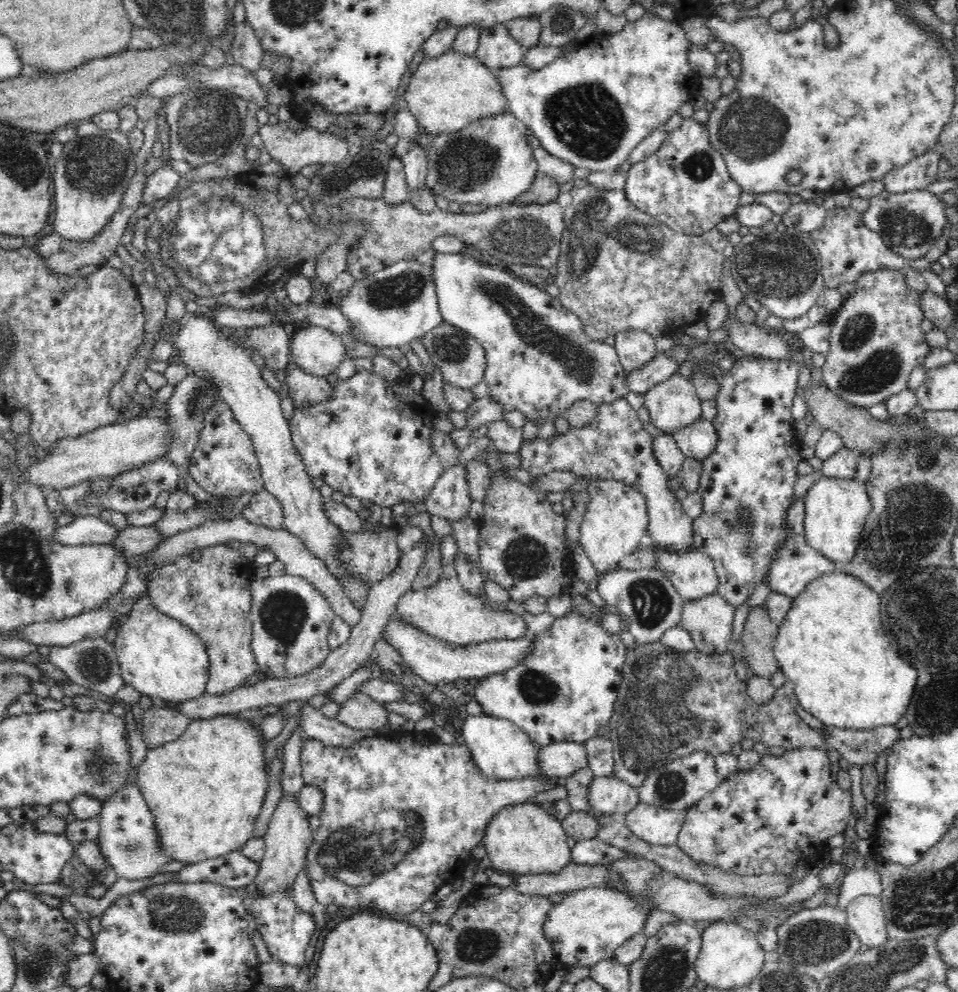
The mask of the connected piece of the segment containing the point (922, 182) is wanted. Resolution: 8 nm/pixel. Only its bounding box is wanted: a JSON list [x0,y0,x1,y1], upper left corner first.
[883,149,941,193]

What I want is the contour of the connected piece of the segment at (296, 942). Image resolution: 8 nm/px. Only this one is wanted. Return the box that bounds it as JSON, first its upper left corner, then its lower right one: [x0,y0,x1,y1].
[254,891,316,967]

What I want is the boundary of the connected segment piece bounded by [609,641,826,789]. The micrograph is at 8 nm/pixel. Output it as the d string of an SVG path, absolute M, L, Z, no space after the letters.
M656 641L630 650L609 724L615 760L613 775L638 789L654 769L664 767L672 760L696 750L706 750L716 757L722 752L730 752L734 744L742 743L746 738L751 738L754 743L765 744L767 748L783 746L786 751L826 747L826 738L812 730L796 713L799 702L790 681L776 690L772 700L758 704L747 693L747 683L736 677L736 661L732 648L723 654L709 656L696 650L679 653Z

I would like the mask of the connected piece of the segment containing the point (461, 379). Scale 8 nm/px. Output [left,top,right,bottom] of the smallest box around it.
[421,322,487,389]

